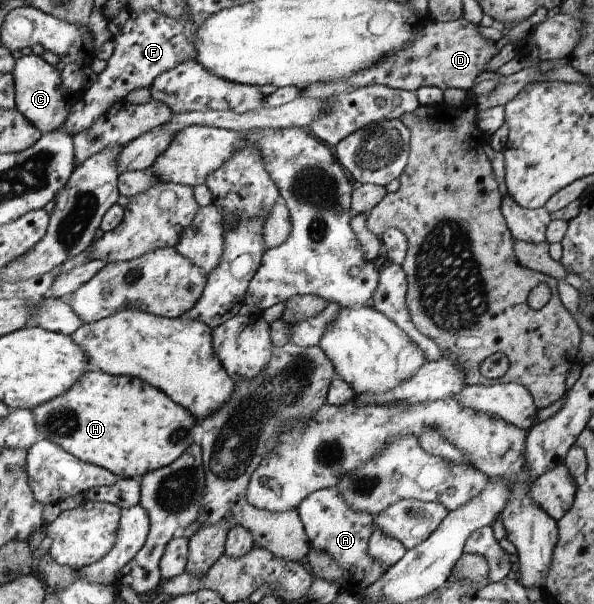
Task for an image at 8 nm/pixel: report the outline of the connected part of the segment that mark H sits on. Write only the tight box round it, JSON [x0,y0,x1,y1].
[33,369,200,479]

